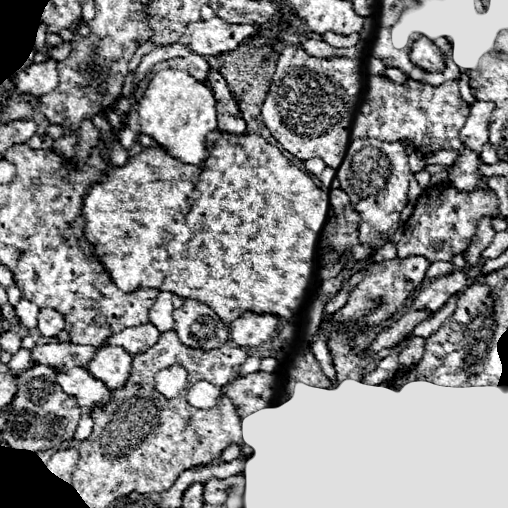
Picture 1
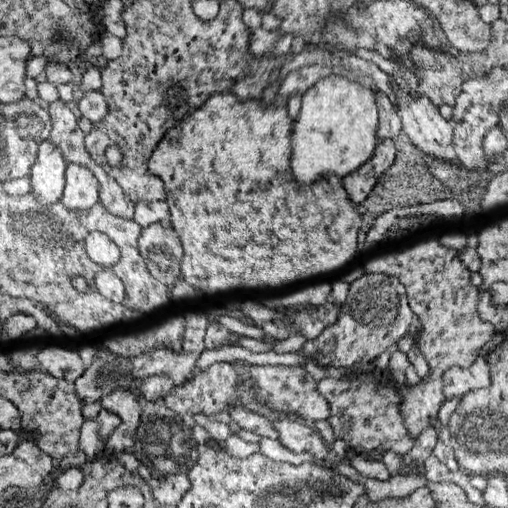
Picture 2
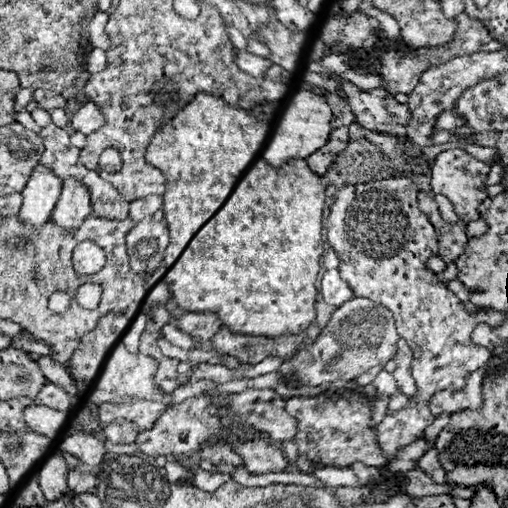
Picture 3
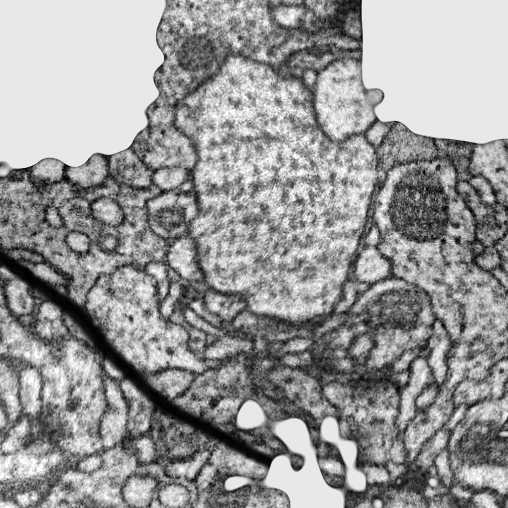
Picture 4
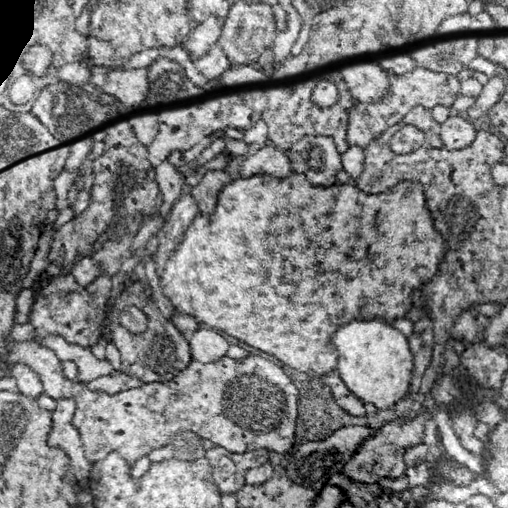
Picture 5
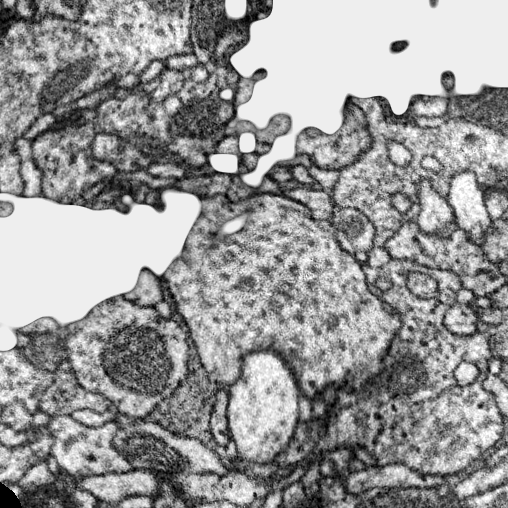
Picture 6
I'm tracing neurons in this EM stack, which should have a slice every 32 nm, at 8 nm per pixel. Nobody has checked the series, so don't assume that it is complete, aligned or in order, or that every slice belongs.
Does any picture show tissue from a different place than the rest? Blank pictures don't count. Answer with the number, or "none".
none

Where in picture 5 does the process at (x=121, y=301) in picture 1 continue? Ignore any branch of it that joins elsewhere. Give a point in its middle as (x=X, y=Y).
(x=490, y=232)

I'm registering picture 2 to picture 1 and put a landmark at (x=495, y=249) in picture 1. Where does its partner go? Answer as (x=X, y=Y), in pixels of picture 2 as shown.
(x=366, y=470)

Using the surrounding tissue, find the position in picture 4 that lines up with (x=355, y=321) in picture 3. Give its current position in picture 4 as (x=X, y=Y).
(x=386, y=302)

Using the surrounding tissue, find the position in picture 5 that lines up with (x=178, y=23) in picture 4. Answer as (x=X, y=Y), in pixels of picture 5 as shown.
(x=494, y=201)

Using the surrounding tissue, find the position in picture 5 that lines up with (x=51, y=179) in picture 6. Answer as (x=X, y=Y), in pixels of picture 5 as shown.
(x=69, y=331)

